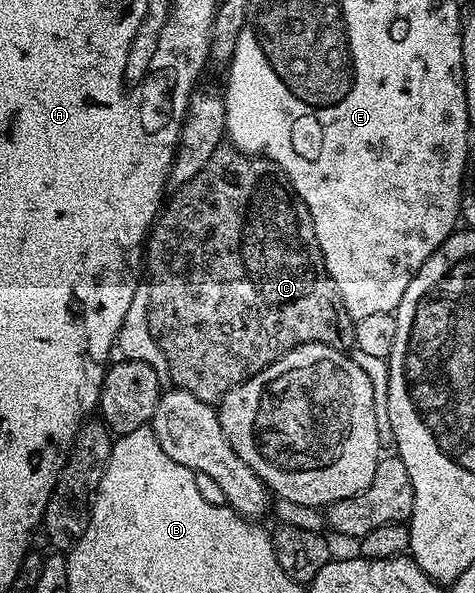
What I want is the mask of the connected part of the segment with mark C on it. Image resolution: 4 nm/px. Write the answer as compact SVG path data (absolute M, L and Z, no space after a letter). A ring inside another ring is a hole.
M222 144L206 160L206 168L198 172L186 184L175 187L172 199L167 199L166 205L159 211L158 217L146 239L146 274L148 279L148 323L154 340L158 340L158 348L162 348L162 356L166 356L168 365L167 377L172 378L173 387L198 396L198 400L209 404L219 403L226 392L242 384L250 376L262 372L275 358L288 350L307 342L317 342L333 346L335 350L350 351L355 347L354 328L356 323L340 303L340 293L328 275L324 263L324 254L318 244L318 236L314 232L314 224L310 220L310 212L306 204L293 192L287 178L281 174L269 158L257 158L254 154L244 154L231 144Z

